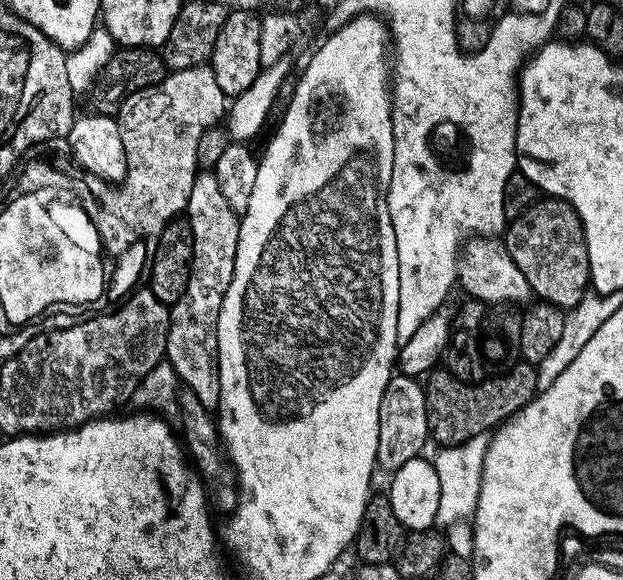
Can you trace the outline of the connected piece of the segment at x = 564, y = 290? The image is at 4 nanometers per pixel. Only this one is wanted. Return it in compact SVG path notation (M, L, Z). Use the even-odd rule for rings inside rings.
M541 197L526 212L522 212L517 218L507 223L502 234L504 247L510 252L510 260L518 264L522 276L530 284L533 295L541 302L548 302L551 306L558 306L567 312L575 308L590 290L590 264L588 263L588 249L584 239L584 225L580 223L580 217L574 212L569 202L561 198Z

